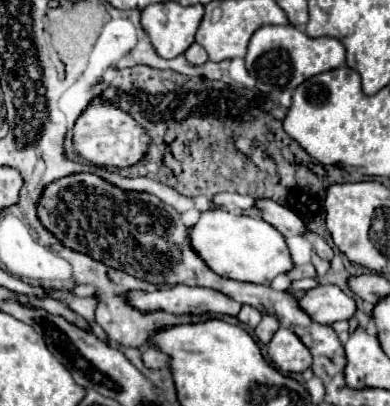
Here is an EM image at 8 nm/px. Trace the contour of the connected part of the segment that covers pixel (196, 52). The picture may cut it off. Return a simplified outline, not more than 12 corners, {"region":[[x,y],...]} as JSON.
{"region":[[192,43],[186,49],[186,59],[192,65],[202,65],[208,61],[204,47]]}

